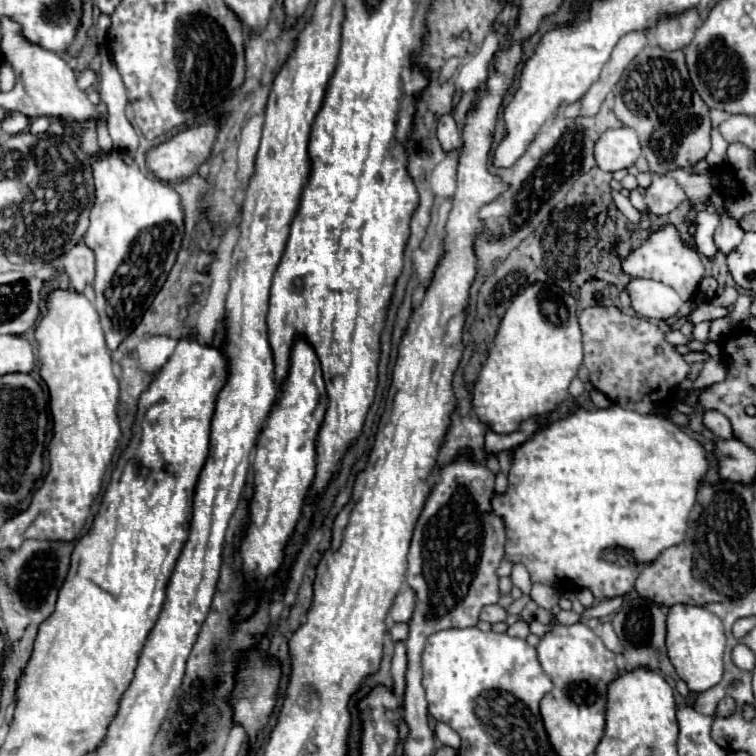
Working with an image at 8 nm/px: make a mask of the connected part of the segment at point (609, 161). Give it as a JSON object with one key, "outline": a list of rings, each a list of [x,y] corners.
{"outline":[[[610,128],[594,146],[596,166],[606,172],[630,168],[640,156],[640,142],[632,128]]]}

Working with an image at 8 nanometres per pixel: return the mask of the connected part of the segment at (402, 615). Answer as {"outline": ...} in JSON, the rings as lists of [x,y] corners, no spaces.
{"outline":[[[408,588],[400,592],[394,600],[394,606],[392,606],[394,622],[408,622],[412,616],[412,610],[414,610],[414,592]]]}

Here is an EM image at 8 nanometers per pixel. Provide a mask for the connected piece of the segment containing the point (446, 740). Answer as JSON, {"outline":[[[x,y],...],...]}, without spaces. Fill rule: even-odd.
{"outline":[[[438,724],[436,726],[436,738],[444,744],[444,746],[450,746],[450,748],[460,748],[460,736],[458,732],[454,732],[448,724]]]}

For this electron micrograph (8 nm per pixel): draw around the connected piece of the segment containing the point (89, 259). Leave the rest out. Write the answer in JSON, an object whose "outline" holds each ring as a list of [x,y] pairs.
{"outline":[[[78,242],[74,248],[70,248],[62,264],[70,276],[70,286],[74,290],[82,292],[84,286],[94,280],[94,252],[90,252],[86,244]]]}

